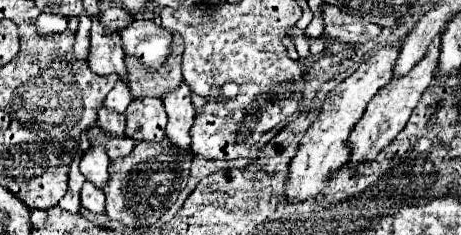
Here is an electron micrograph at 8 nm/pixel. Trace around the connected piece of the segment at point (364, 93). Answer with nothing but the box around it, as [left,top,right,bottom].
[284,41,402,203]

